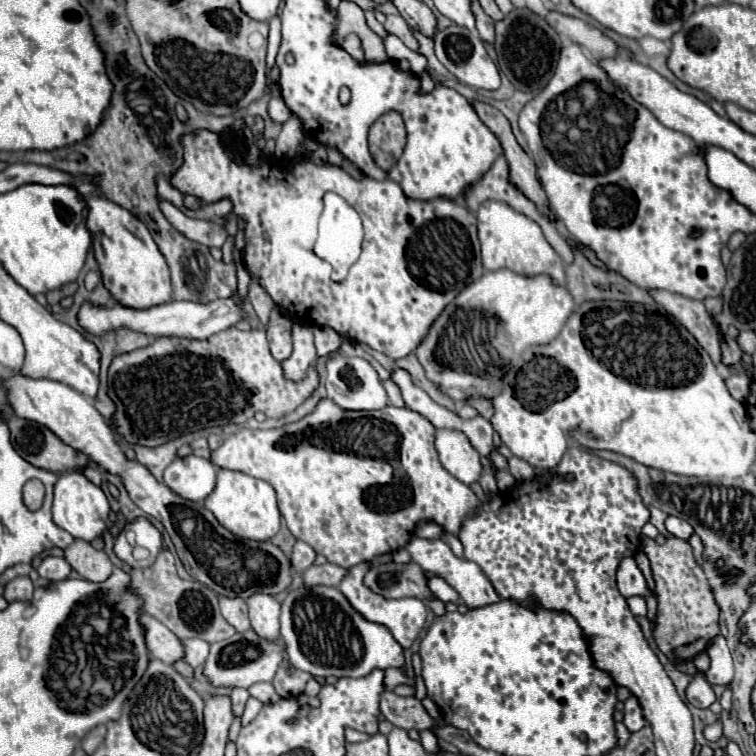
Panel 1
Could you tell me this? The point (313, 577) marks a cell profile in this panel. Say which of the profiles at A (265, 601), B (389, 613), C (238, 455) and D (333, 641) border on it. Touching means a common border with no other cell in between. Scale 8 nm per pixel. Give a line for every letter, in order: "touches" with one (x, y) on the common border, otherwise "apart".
A: apart
B: touches (342, 578)
C: touches (336, 564)
D: touches (318, 584)

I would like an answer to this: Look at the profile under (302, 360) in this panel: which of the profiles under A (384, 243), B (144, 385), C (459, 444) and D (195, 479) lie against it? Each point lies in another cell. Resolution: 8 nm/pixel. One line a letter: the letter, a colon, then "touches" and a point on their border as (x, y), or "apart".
A: touches (304, 322)
B: touches (289, 378)
C: apart
D: apart

